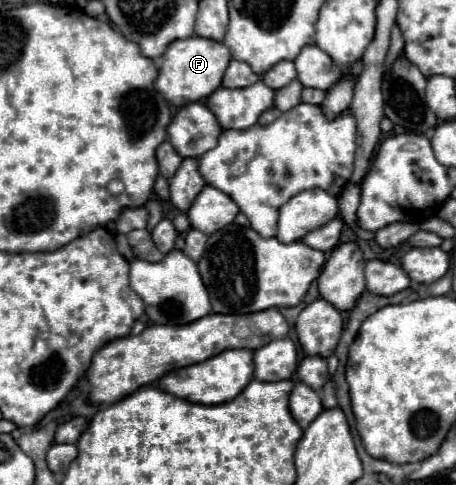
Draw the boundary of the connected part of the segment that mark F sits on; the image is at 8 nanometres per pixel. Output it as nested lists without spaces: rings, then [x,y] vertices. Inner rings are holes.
[[[187,37],[187,39],[177,39],[169,45],[165,55],[161,57],[161,67],[159,67],[159,77],[155,89],[163,93],[163,97],[175,105],[187,105],[189,101],[203,101],[207,99],[215,89],[221,87],[221,77],[231,61],[229,49],[213,39],[203,39],[203,37]]]

